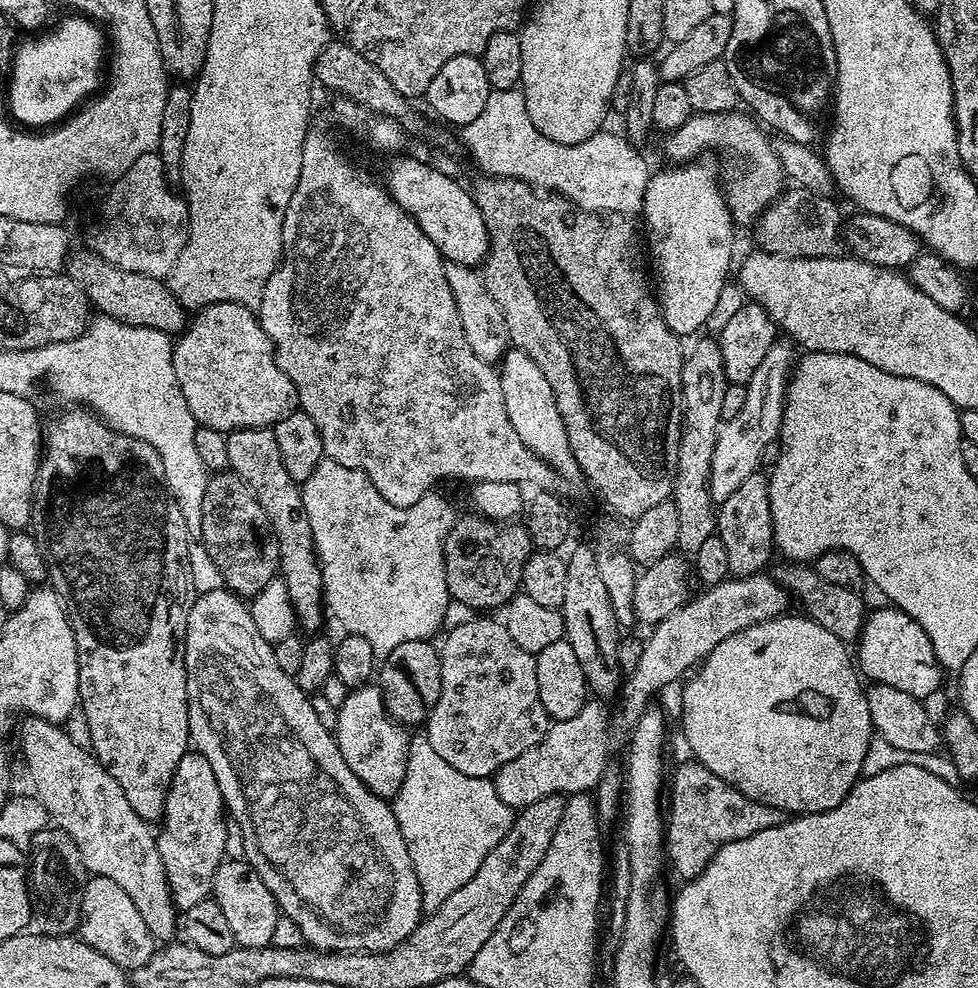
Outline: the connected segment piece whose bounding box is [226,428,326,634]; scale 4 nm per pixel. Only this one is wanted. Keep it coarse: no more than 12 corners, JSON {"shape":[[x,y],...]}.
{"shape":[[272,428],[227,433],[228,468],[266,510],[296,623],[319,633],[324,579],[301,485]]}

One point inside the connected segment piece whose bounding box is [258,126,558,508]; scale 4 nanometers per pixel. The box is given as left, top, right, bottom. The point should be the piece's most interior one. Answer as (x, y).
(360, 315)

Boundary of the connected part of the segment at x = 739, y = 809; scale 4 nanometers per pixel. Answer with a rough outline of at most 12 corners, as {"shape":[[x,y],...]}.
{"shape":[[688,758],[670,776],[663,851],[687,882],[786,813]]}

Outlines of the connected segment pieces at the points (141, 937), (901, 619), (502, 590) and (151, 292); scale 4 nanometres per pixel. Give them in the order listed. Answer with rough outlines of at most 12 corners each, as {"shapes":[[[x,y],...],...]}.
{"shapes":[[[114,878],[84,881],[78,936],[125,970],[158,947]],[[895,606],[867,613],[854,656],[869,681],[929,698],[942,669]],[[461,515],[446,534],[448,594],[500,610],[534,547],[523,523]],[[87,250],[66,275],[97,313],[179,334],[186,309],[164,280]]]}

